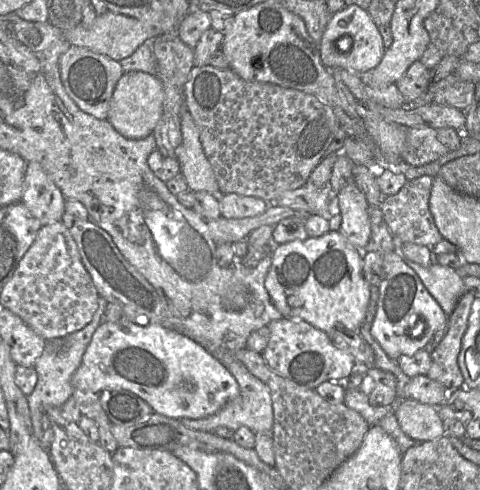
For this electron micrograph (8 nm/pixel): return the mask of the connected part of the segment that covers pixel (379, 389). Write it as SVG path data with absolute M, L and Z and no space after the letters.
M371 366L362 379L360 389L369 397L371 405L396 405L396 386L392 373Z

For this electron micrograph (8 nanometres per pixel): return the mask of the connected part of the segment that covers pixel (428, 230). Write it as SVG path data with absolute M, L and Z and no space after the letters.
M423 175L416 179L408 180L398 193L383 197L383 202L380 206L383 218L393 237L398 242L411 242L431 249L443 239L429 209L433 179L434 177L430 175Z

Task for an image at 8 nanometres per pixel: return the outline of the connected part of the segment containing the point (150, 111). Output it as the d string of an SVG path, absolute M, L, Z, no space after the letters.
M124 72L113 91L107 120L125 138L142 139L153 132L161 118L164 98L163 86L157 75Z

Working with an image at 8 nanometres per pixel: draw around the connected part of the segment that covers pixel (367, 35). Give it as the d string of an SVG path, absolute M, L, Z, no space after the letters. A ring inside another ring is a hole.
M355 4L348 5L332 15L318 46L321 61L328 69L343 68L360 75L373 70L382 60L385 50L378 27L368 11ZM344 36L352 39L351 48L347 52L340 51L336 45Z

